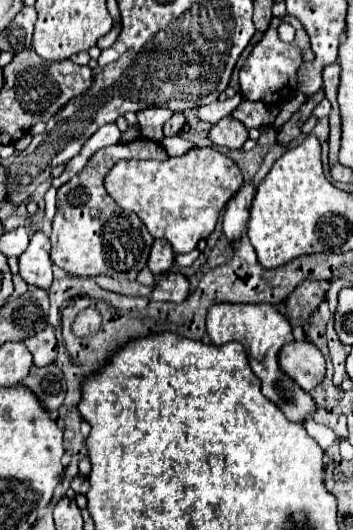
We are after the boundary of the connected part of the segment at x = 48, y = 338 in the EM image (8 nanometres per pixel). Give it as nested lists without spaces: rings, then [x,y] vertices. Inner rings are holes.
[[[47,325],[41,333],[29,337],[29,341],[25,341],[25,347],[31,351],[33,363],[37,367],[51,365],[57,357],[57,339],[55,339],[53,327]]]

